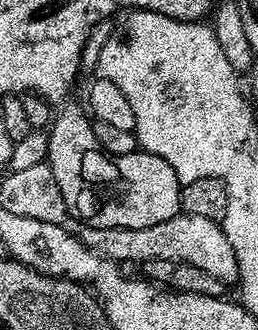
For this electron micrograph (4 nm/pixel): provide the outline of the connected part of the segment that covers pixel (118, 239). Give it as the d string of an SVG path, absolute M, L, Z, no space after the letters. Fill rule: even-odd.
M182 212L174 214L169 220L161 220L161 224L153 224L149 228L97 228L83 226L77 237L93 252L110 262L126 264L136 262L142 264L149 260L173 260L193 264L193 268L201 268L201 272L209 272L209 276L217 276L224 284L231 284L238 279L237 256L225 236L222 225L213 220L205 220L205 216L193 216Z

